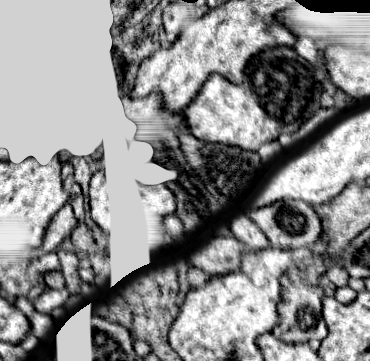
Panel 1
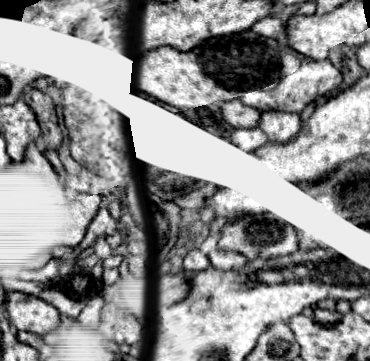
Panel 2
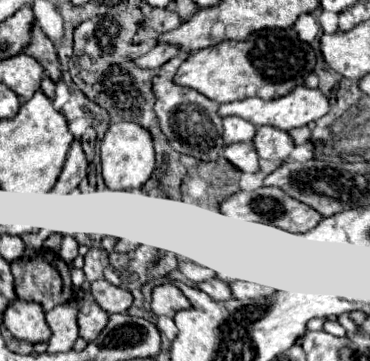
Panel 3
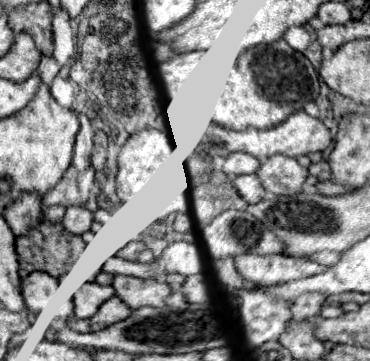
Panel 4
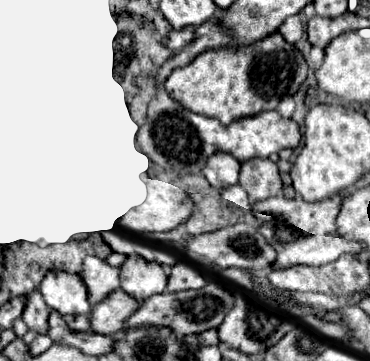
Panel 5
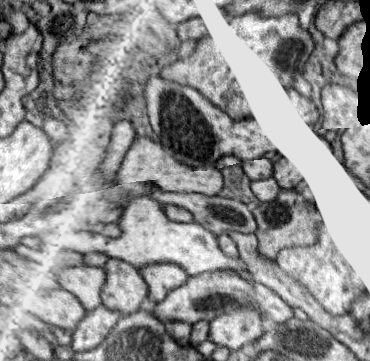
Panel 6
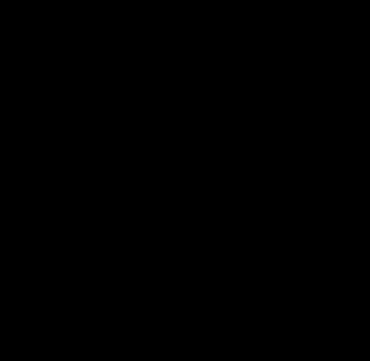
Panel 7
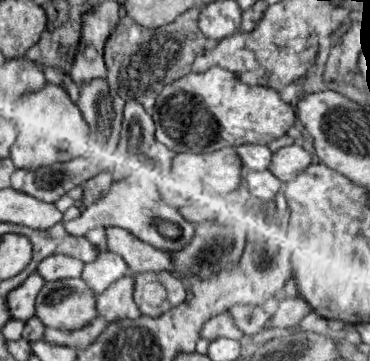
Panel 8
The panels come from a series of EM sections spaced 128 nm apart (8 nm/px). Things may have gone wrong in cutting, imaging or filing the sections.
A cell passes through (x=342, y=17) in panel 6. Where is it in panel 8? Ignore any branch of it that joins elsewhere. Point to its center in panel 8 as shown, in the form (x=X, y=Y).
(x=343, y=59)

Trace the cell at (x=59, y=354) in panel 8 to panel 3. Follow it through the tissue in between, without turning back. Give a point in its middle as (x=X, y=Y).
(x=0, y=286)

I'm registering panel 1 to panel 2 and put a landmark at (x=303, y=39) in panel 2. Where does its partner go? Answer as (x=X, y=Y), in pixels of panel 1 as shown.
(x=348, y=76)

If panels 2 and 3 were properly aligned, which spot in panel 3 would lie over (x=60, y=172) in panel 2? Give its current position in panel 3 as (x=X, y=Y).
(x=61, y=118)

